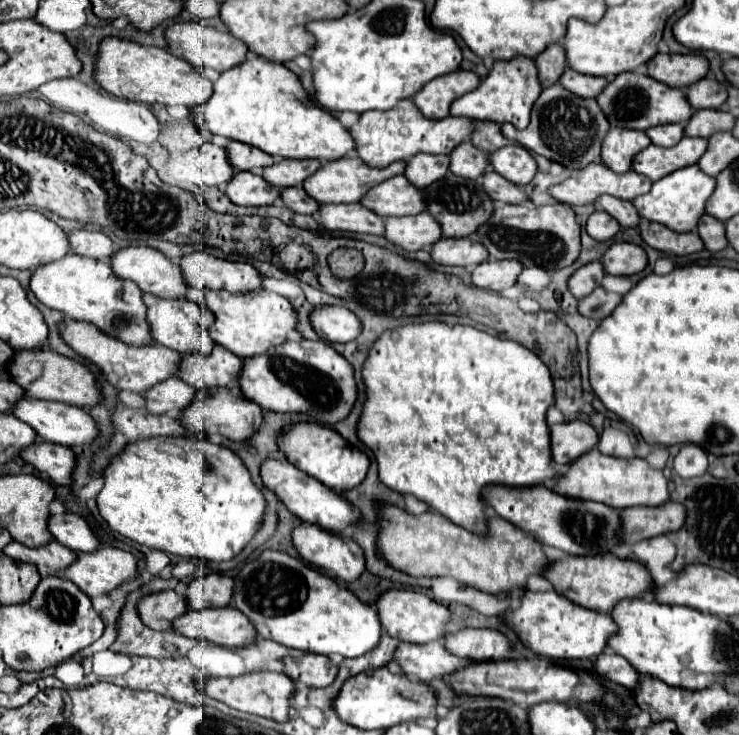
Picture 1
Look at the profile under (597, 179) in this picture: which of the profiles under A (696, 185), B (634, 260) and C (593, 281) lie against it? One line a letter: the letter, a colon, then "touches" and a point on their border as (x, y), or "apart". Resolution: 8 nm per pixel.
A: touches (644, 193)
B: apart
C: apart

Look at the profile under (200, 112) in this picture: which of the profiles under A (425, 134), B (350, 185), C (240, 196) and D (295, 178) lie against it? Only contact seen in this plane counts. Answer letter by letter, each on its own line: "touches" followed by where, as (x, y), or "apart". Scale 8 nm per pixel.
A: touches (352, 140)
B: touches (338, 157)
C: apart
D: touches (301, 158)

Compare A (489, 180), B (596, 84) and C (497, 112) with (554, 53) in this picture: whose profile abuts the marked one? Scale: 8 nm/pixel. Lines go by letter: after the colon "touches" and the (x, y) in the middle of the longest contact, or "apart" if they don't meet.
A: apart
B: touches (561, 74)
C: touches (536, 72)

